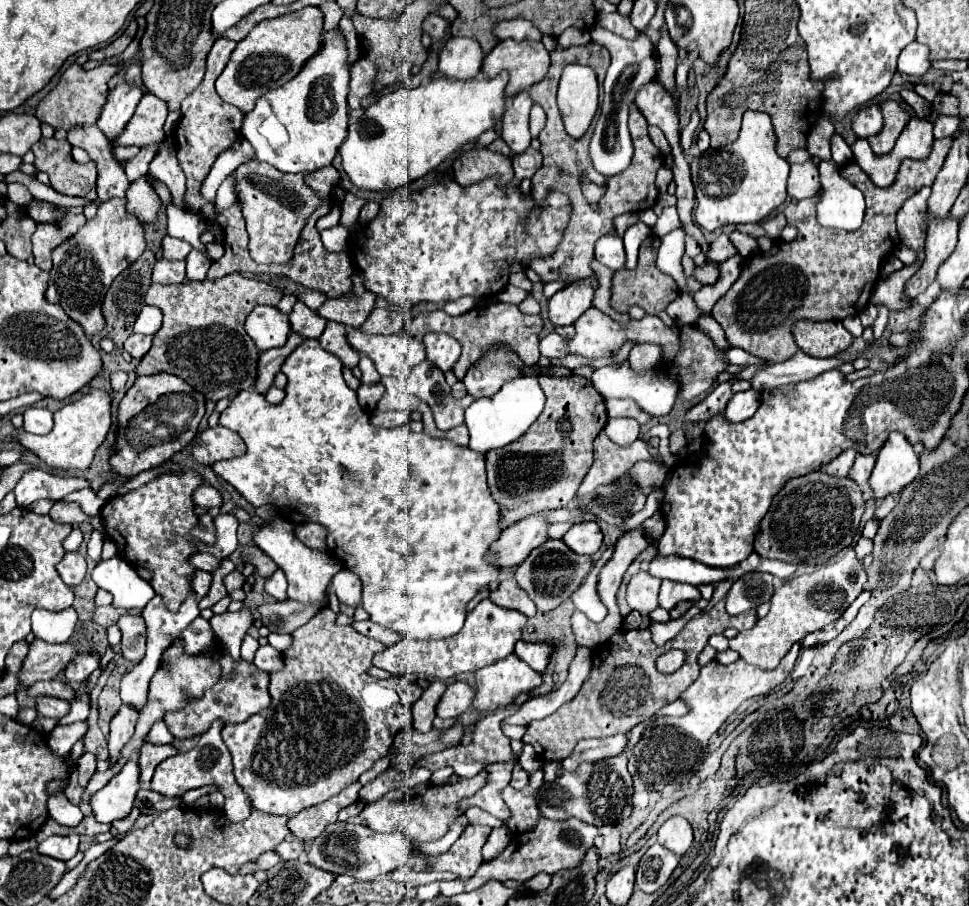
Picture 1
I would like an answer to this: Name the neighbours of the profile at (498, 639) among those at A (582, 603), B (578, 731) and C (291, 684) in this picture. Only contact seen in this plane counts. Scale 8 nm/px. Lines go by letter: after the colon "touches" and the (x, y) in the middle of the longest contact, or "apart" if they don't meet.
A: apart
B: apart
C: touches (374, 655)

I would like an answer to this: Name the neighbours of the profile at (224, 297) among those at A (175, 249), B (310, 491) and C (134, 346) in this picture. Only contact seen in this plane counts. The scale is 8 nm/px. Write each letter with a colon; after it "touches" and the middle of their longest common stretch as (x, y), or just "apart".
A: apart
B: touches (241, 391)
C: touches (148, 350)

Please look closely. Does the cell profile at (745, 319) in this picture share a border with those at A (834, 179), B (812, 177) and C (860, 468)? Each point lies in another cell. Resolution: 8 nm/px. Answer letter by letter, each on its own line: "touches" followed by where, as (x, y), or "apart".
A: touches (863, 211)
B: touches (805, 198)
C: apart

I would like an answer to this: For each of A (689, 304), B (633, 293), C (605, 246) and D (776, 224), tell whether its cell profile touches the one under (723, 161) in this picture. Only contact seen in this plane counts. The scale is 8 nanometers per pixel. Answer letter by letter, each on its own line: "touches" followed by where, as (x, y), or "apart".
A: apart
B: apart
C: apart
D: touches (767, 217)

